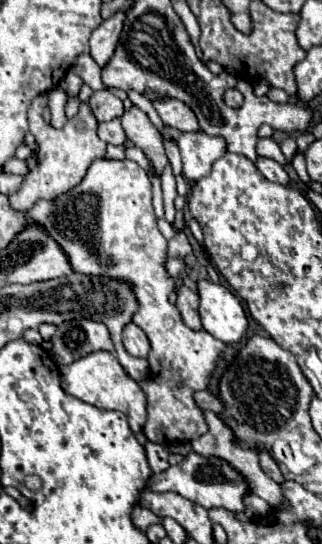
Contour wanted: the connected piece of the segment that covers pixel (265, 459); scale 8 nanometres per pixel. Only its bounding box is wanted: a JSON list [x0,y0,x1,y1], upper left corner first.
[258,448,284,484]

